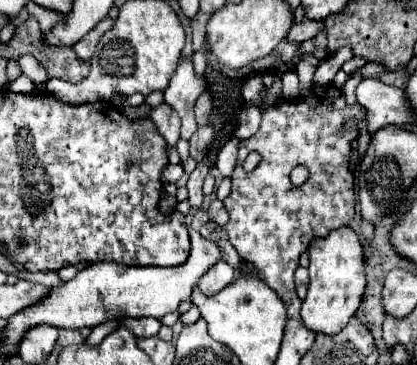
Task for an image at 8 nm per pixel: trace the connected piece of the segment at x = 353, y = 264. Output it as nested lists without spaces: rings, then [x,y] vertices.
[[[336,228],[326,238],[316,238],[308,250],[310,256],[310,286],[302,302],[302,320],[310,332],[338,334],[356,314],[366,292],[364,248],[352,228]]]

